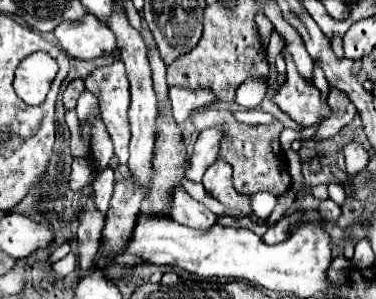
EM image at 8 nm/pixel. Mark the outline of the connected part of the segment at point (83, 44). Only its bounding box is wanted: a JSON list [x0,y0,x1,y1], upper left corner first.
[53,16,115,60]

